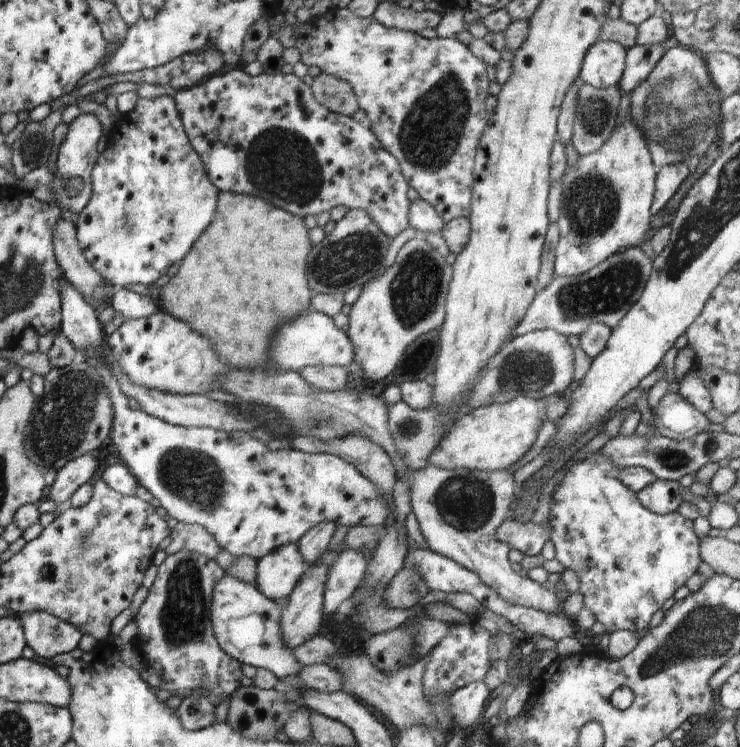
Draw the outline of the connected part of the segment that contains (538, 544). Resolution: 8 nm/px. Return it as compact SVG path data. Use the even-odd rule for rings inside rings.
M509 517L496 529L495 537L506 543L511 549L520 550L524 555L538 555L543 544L549 540L551 527L546 524L534 524L531 521L516 520Z

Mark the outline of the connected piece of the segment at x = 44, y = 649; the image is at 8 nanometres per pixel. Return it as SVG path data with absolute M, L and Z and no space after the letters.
M34 611L20 616L25 632L28 633L28 646L35 654L48 660L74 650L83 635L78 627L46 611Z

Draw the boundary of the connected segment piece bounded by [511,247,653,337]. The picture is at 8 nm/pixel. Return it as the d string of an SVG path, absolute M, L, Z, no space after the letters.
M628 247L625 252L610 255L588 272L578 275L578 278L553 278L535 294L532 304L511 336L517 337L536 329L552 329L567 337L579 336L592 323L616 328L629 308L640 298L652 269L652 262L640 247Z

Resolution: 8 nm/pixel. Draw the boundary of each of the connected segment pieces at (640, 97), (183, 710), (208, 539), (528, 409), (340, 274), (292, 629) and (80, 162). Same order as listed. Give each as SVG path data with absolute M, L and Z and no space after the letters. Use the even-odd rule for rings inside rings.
M671 41L652 72L630 93L630 96L630 118L636 122L658 170L666 165L678 164L684 159L689 160L693 154L702 156L718 138L722 96L707 71L704 56L688 47Z
M203 694L190 695L182 699L175 715L180 719L182 728L195 731L212 725L215 721L215 708Z
M178 522L170 534L171 542L165 548L167 555L173 555L182 549L192 551L206 558L213 559L220 551L214 537L200 525Z
M516 396L504 404L489 404L472 409L454 420L436 450L428 457L430 465L443 469L465 468L479 471L508 470L534 444L543 422L545 400Z
M348 209L335 223L332 232L319 244L311 246L311 252L307 256L307 285L312 294L344 295L354 286L363 287L378 272L392 239L362 209Z
M344 543L337 544L333 549L326 549L324 552L310 565L298 581L298 584L293 588L293 591L288 596L288 602L283 606L281 616L281 631L285 638L285 643L290 648L296 648L306 639L316 635L320 628L323 614L323 592L328 571L334 564L336 557L346 548Z
M82 113L74 119L68 126L68 133L64 138L63 142L58 148L58 156L56 161L56 172L54 179L52 180L52 190L54 196L56 197L56 203L60 208L66 208L76 214L82 212L88 201L90 200L93 184L91 181L91 172L98 160L99 153L96 150L96 144L103 134L102 125L93 114ZM68 178L82 178L83 189L79 194L74 197L68 196L67 192L64 190L64 180Z

